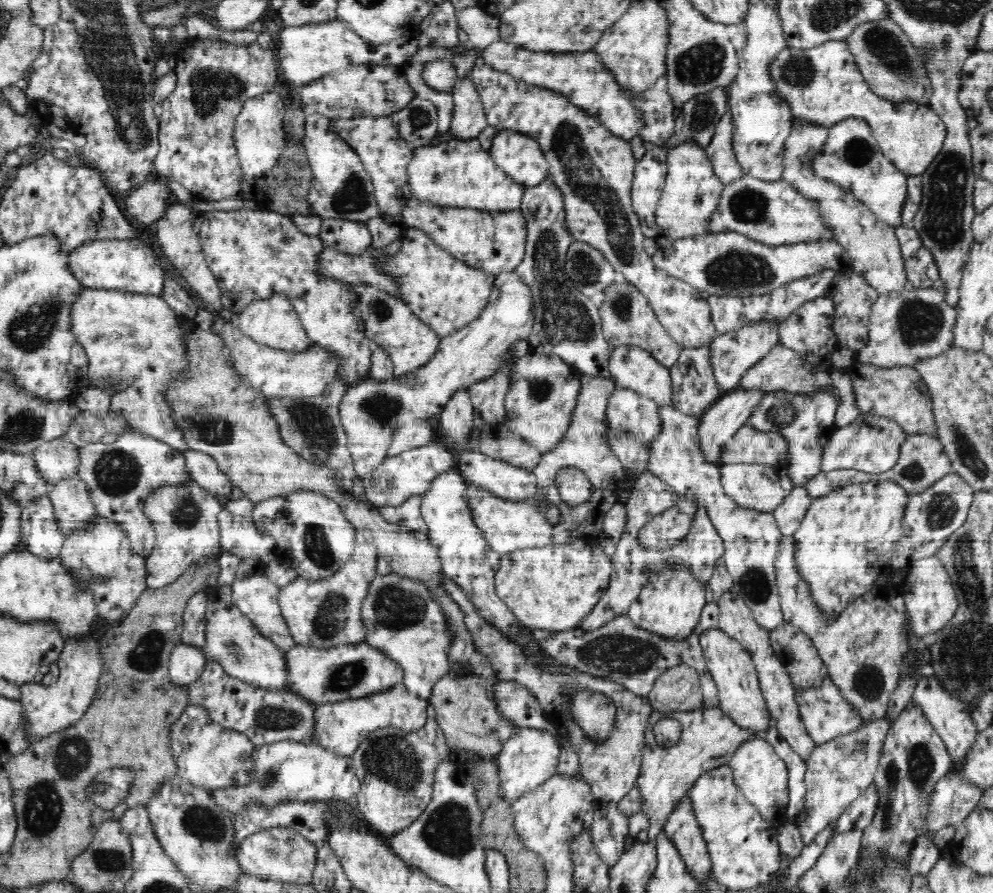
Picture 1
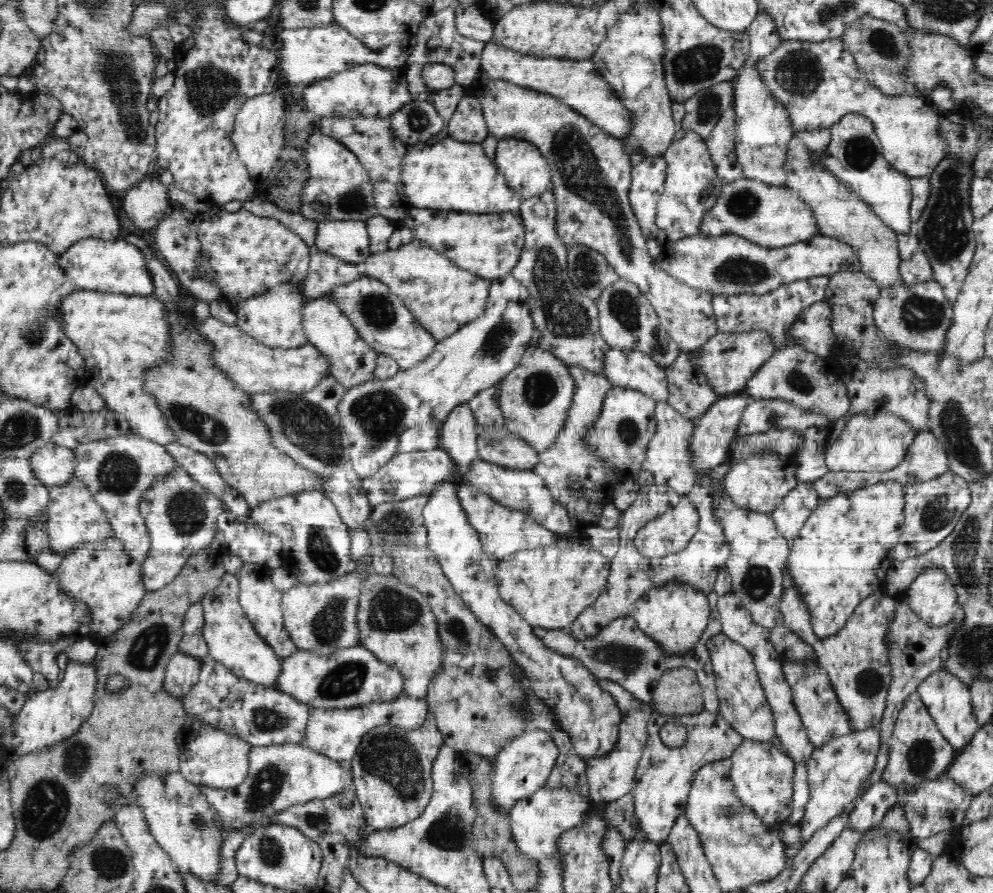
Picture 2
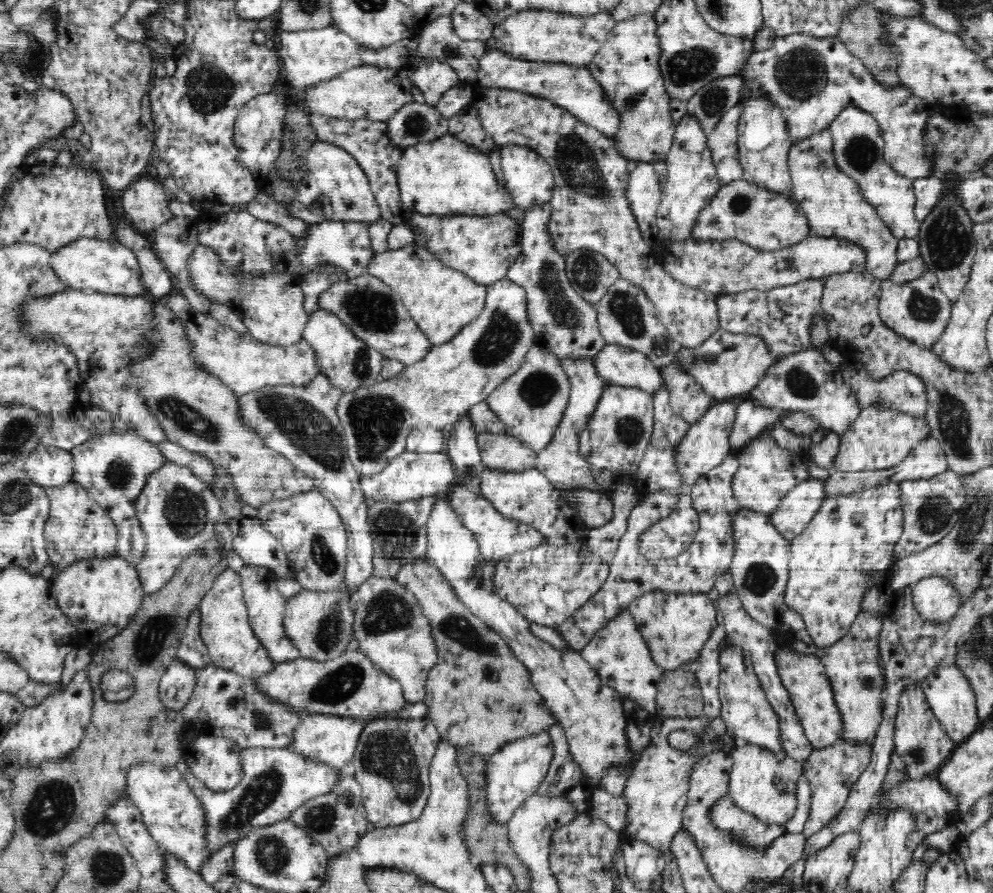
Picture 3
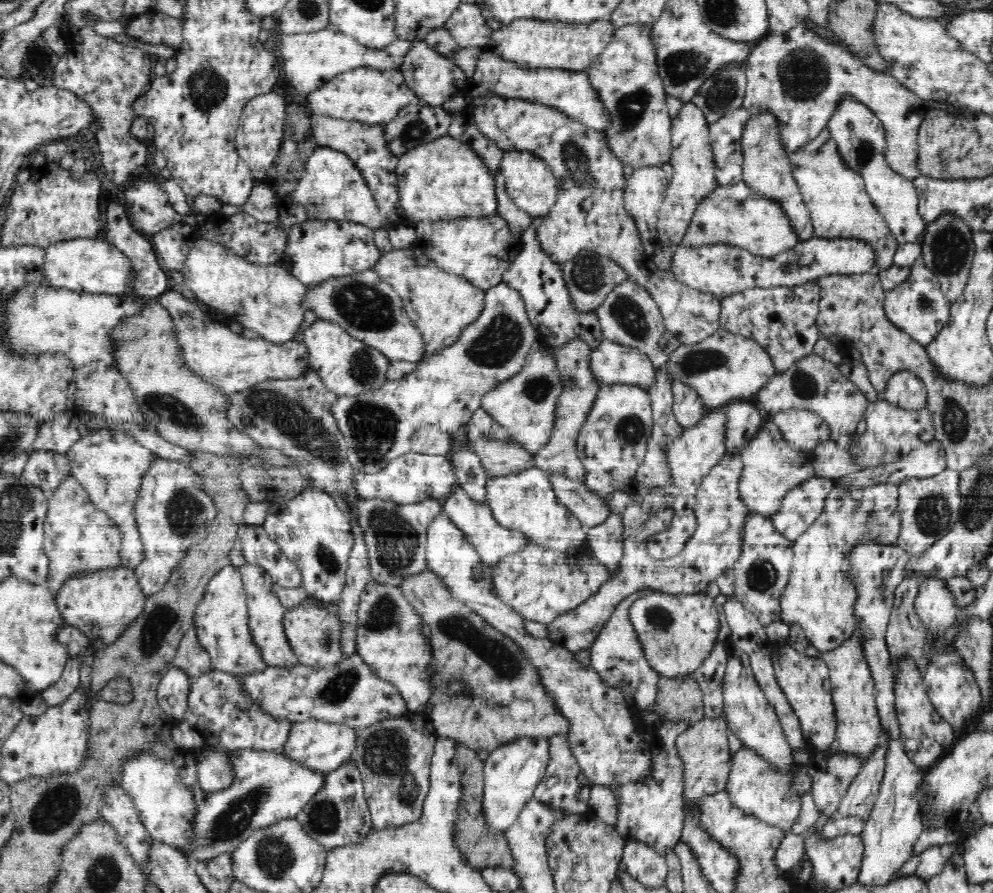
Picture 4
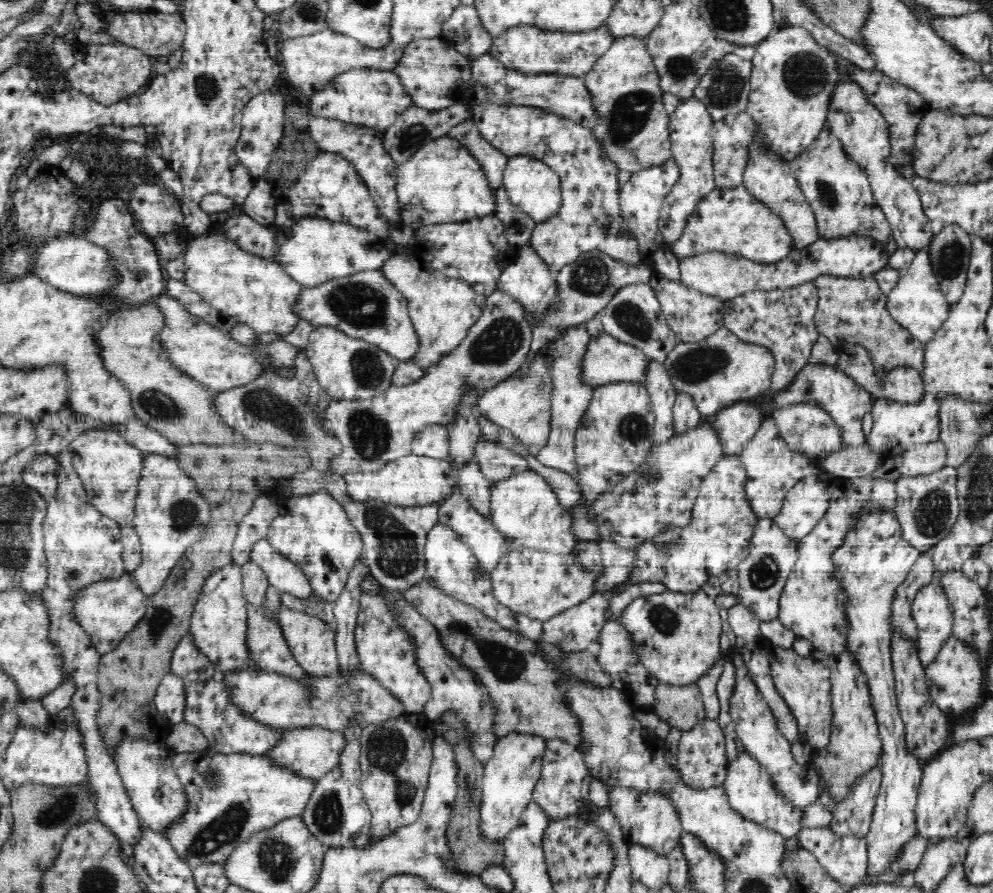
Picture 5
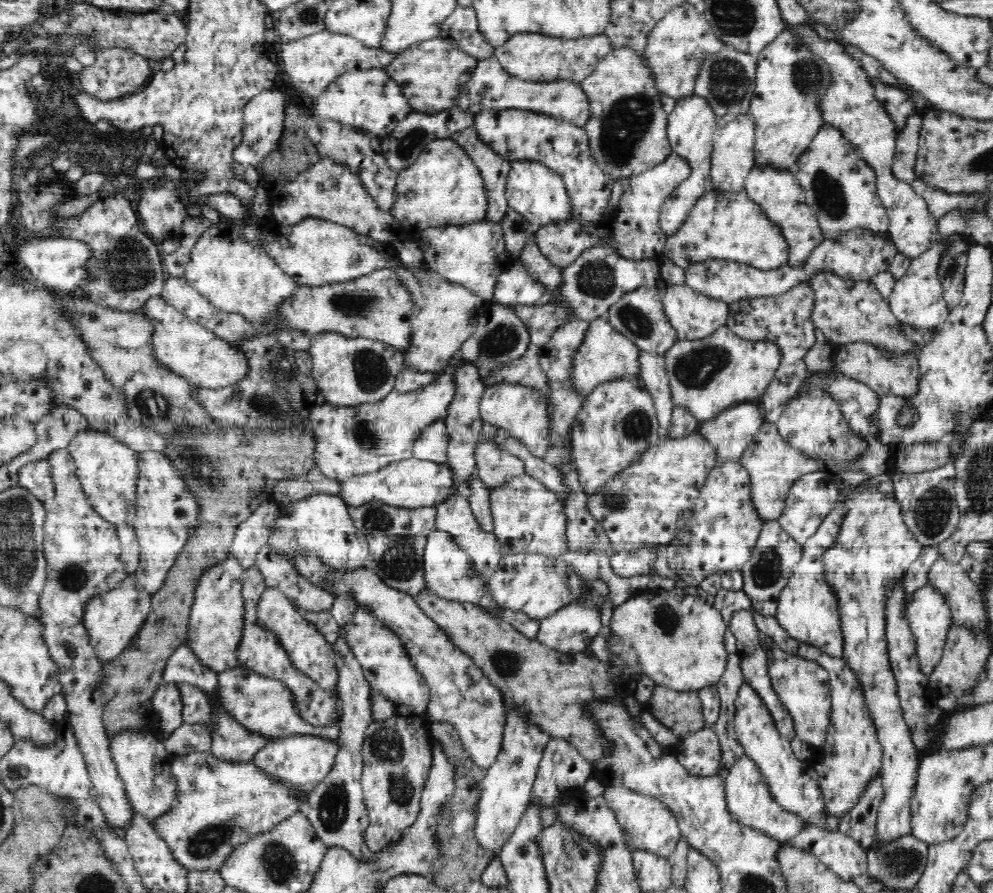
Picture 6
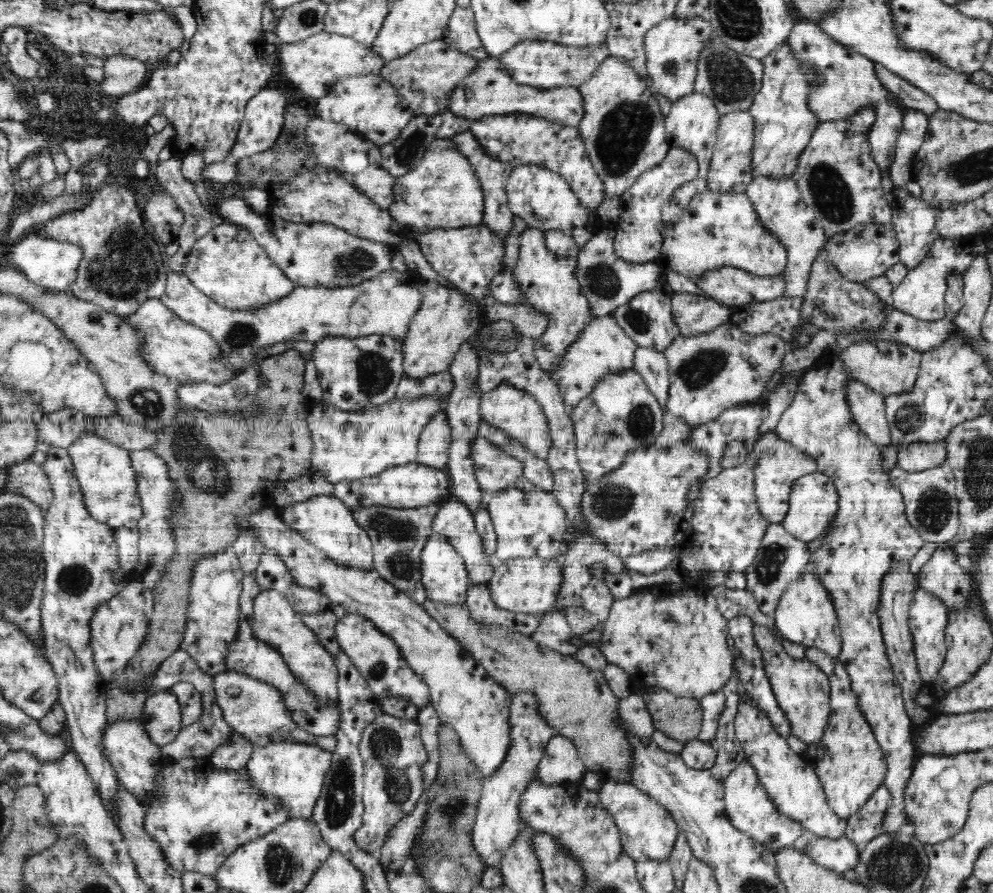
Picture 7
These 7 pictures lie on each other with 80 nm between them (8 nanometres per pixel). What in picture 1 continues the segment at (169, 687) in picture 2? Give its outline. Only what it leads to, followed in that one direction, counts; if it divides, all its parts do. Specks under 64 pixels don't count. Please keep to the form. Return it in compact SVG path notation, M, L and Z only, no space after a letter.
M176 642L169 658L168 676L175 686L184 687L196 682L204 671L208 656L203 648Z

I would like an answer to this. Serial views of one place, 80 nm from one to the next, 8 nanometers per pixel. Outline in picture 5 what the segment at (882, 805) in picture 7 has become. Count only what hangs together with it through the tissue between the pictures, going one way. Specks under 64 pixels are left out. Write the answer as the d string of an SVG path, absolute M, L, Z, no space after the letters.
M878 765L876 768L870 768L866 774L862 774L858 778L858 782L852 786L851 791L845 799L831 811L833 814L832 820L829 822L828 828L838 835L865 837L868 834L872 813L875 807L876 797L881 786L883 778L882 770Z

